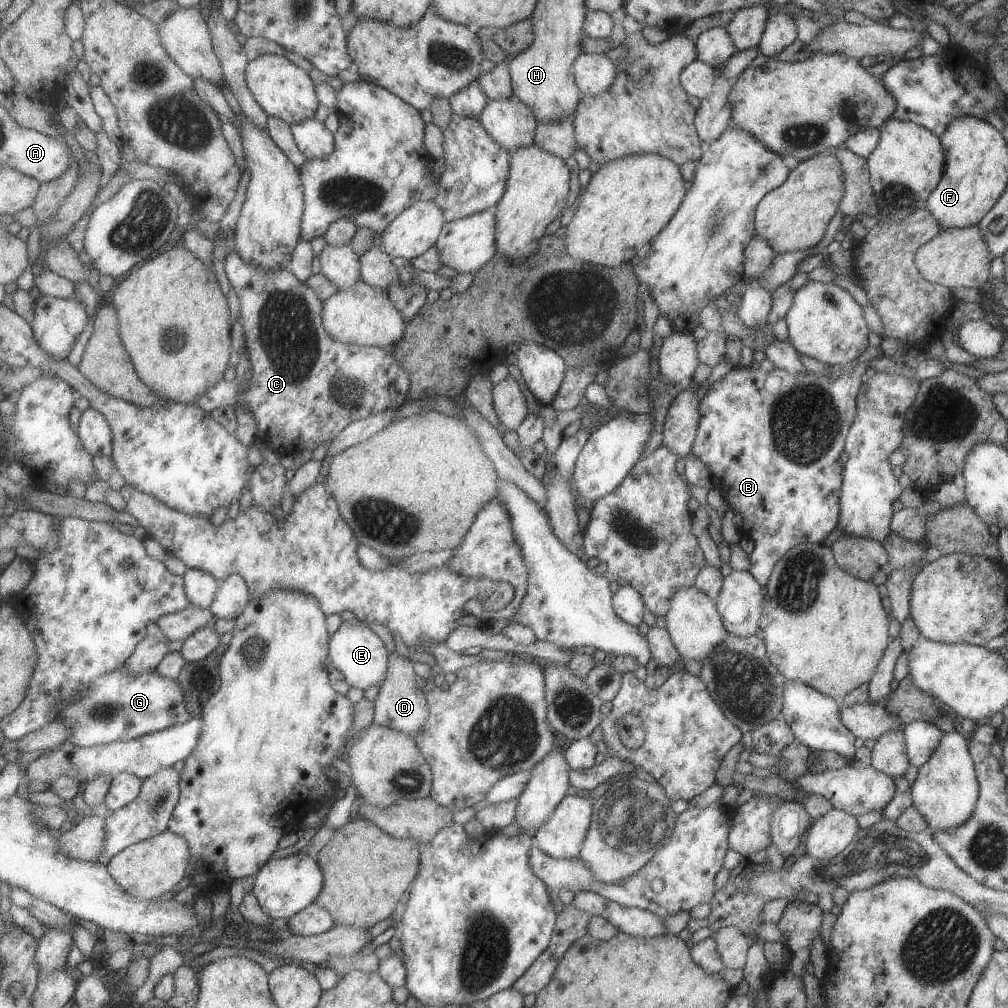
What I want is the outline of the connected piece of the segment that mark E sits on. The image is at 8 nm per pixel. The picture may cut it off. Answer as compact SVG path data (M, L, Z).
M344 621L342 628L331 637L331 658L354 688L365 691L373 686L382 686L390 678L391 652L386 642L368 624Z

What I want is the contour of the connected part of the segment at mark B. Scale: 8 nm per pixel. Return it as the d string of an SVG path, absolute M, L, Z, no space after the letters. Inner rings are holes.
M856 361L842 364L842 366L840 364L830 365L828 374L814 374L814 372L808 370L796 374L796 372L786 372L786 370L780 370L776 367L772 372L766 372L761 368L732 367L730 372L712 382L710 389L700 402L698 430L694 444L692 444L691 453L698 460L702 460L702 462L709 465L713 472L714 488L719 489L734 512L738 512L742 516L742 529L745 531L745 535L752 539L755 544L754 550L749 556L751 560L749 571L763 588L768 584L774 565L786 552L794 546L804 543L824 543L826 537L838 526L840 520L839 498L843 481L843 466L840 462L840 455L845 450L847 434L856 418L857 396L864 381L864 372L866 372L867 366L867 363L858 364Z

